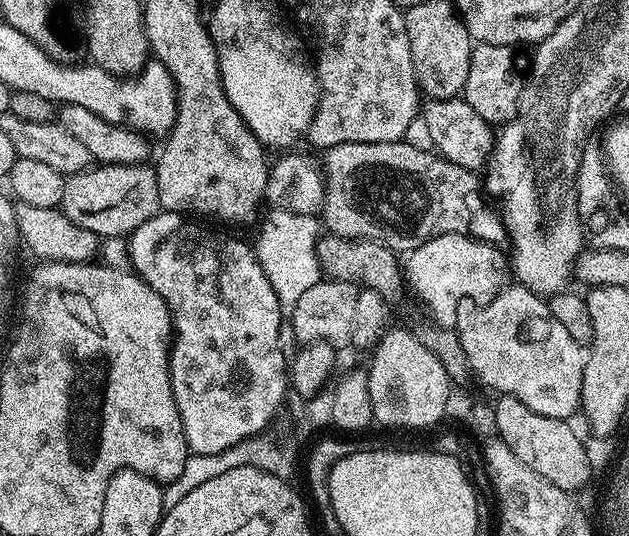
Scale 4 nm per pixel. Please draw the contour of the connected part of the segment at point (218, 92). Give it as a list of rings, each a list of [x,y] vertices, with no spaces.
[[[191,20],[187,36],[175,42],[161,40],[151,52],[158,62],[167,66],[177,83],[177,120],[173,131],[164,137],[161,157],[155,163],[162,209],[192,214],[206,221],[222,220],[225,224],[257,220],[271,164],[268,159],[265,161],[265,145],[255,138],[225,97],[217,51],[206,21]]]

